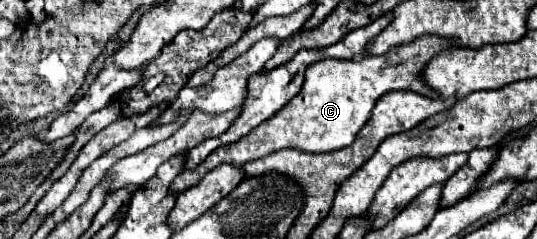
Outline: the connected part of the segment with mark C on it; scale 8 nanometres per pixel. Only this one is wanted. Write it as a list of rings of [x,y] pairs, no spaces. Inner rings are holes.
[[[419,38],[417,42],[405,44],[405,46],[395,46],[387,54],[381,56],[365,56],[361,60],[319,60],[317,64],[311,64],[305,70],[305,84],[301,92],[285,104],[281,112],[277,112],[273,118],[251,130],[247,136],[241,140],[219,146],[213,150],[197,170],[191,172],[181,172],[169,186],[169,194],[177,196],[179,192],[195,186],[201,182],[201,178],[211,172],[215,166],[221,164],[233,164],[233,166],[243,166],[245,162],[265,158],[273,152],[293,148],[299,152],[309,152],[309,154],[323,154],[323,152],[333,152],[341,150],[349,144],[355,142],[359,130],[365,126],[365,122],[371,116],[371,110],[379,96],[391,90],[411,90],[417,94],[423,94],[427,98],[437,98],[437,92],[427,88],[419,74],[425,68],[425,64],[439,54],[443,48],[447,48],[449,42],[443,38]]]

